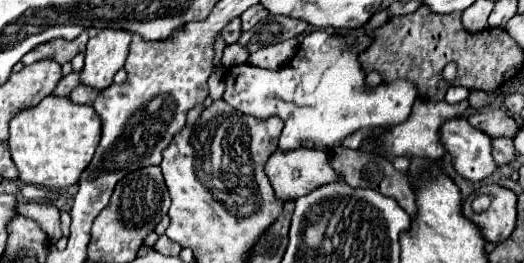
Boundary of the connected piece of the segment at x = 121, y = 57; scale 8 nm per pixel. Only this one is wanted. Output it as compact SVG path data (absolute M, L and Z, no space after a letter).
M103 28L87 42L85 66L81 72L81 84L105 90L111 86L115 72L123 66L131 42L131 32Z

